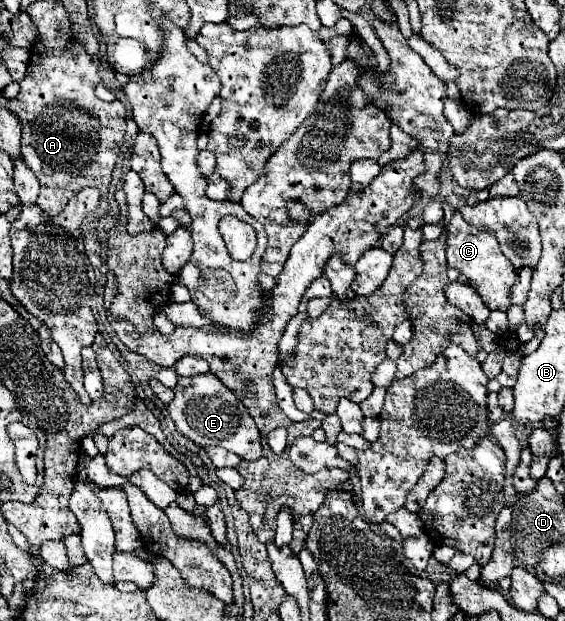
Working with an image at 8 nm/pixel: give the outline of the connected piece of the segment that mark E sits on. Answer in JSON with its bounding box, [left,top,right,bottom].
[168,373,262,459]

